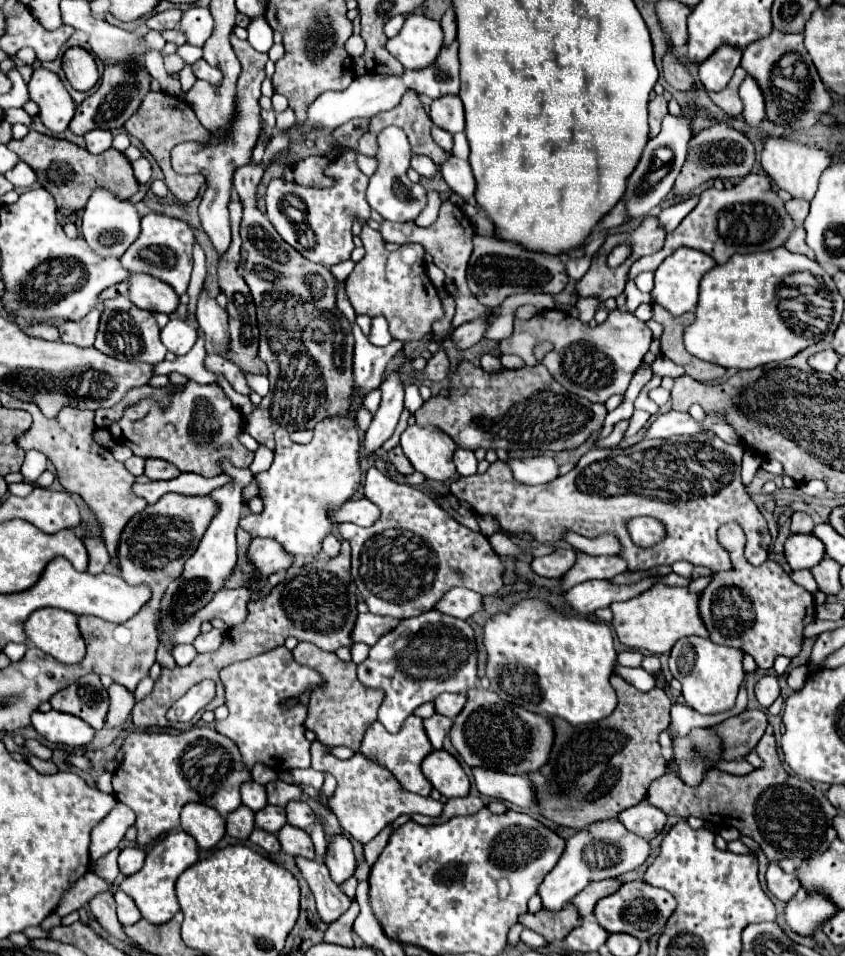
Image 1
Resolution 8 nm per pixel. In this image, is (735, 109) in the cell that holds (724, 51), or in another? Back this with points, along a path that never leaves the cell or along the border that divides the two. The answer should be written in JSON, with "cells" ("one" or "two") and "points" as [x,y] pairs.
{"cells":"two","points":[[709,93],[723,91],[730,84],[734,71],[740,66]]}

